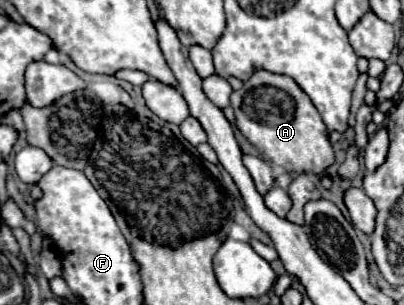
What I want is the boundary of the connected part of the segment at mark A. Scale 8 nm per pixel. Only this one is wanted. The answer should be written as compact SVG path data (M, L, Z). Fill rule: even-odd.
M256 71L240 91L232 93L232 107L236 113L236 127L240 129L240 133L254 147L258 147L270 159L270 163L284 167L288 173L322 175L334 163L334 149L328 139L328 127L324 125L318 109L312 105L308 95L296 85L292 77L274 75L268 71ZM268 85L286 91L292 97L292 107L282 105L282 101L272 101L272 97L254 101L256 89Z

